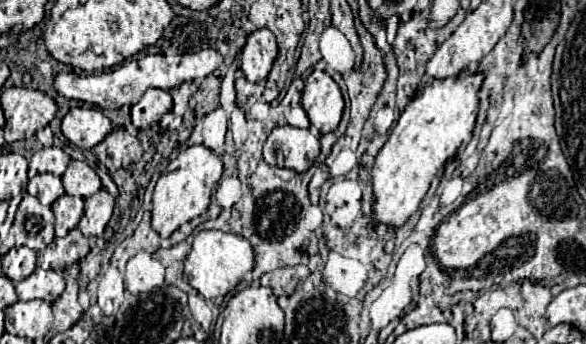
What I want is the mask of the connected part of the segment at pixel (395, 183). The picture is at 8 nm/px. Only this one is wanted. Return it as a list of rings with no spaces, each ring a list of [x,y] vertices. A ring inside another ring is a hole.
[[[462,72],[458,78],[448,80],[430,80],[422,92],[418,92],[410,104],[404,108],[398,124],[392,128],[386,144],[376,156],[372,166],[372,190],[374,190],[374,204],[372,204],[372,222],[376,226],[384,224],[388,228],[400,228],[420,206],[422,198],[428,192],[432,178],[438,170],[444,168],[448,160],[456,156],[460,148],[464,148],[472,140],[476,110],[478,110],[478,90],[482,84],[480,74]]]

